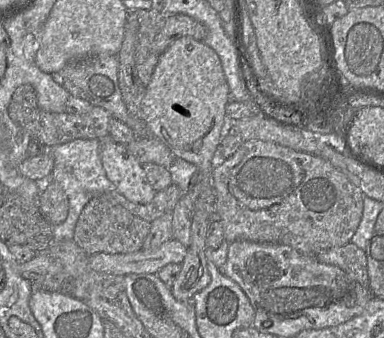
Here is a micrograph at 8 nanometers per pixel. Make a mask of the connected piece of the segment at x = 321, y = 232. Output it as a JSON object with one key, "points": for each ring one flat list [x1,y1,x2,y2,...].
{"points":[[245,141,230,158,218,160,213,168,213,189,216,195,216,214,223,225,225,241,229,243,234,241,250,241,255,243,287,245,304,255,314,257,330,248,344,246,351,242,361,221,364,208,364,194,362,191,330,162,321,157,295,151,269,141]]}

